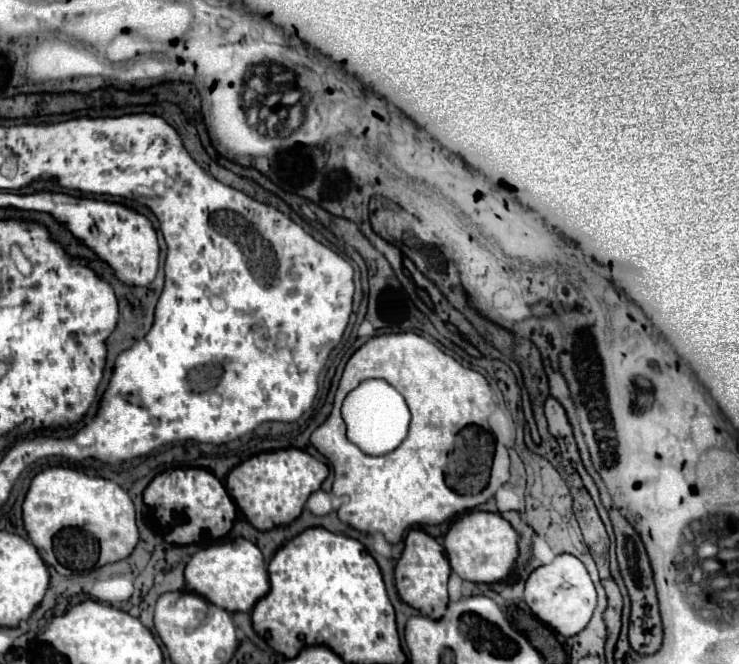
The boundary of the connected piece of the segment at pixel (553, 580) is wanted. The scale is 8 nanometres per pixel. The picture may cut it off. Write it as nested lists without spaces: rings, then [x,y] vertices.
[[[558,555],[550,565],[538,567],[526,581],[524,599],[534,615],[538,615],[544,623],[556,629],[564,637],[578,635],[596,609],[596,589],[586,571],[586,567],[574,555]]]

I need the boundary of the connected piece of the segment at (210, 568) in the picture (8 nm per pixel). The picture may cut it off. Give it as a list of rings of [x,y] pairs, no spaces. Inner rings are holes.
[[[244,537],[200,549],[188,561],[184,575],[186,575],[186,583],[188,583],[190,591],[202,595],[216,607],[226,609],[228,613],[252,611],[254,605],[270,589],[267,565],[262,551],[252,541],[248,541]]]

